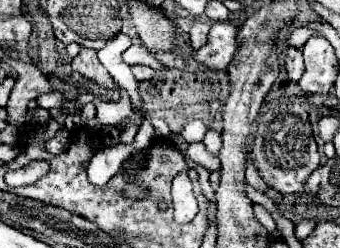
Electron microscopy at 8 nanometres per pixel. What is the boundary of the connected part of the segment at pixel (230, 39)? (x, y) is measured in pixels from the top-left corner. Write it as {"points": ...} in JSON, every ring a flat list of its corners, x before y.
{"points":[[216,21,208,33,208,43,196,51,196,59,210,69,226,69,238,51,238,25,234,21]]}

